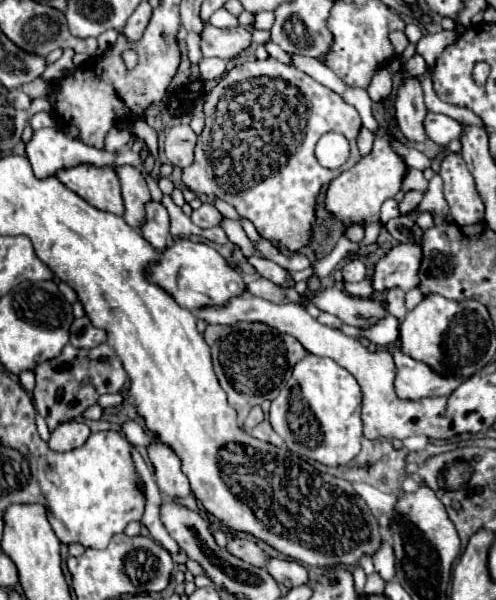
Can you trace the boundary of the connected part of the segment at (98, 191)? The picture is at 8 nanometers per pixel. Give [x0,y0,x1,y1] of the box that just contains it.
[56,167,124,215]

